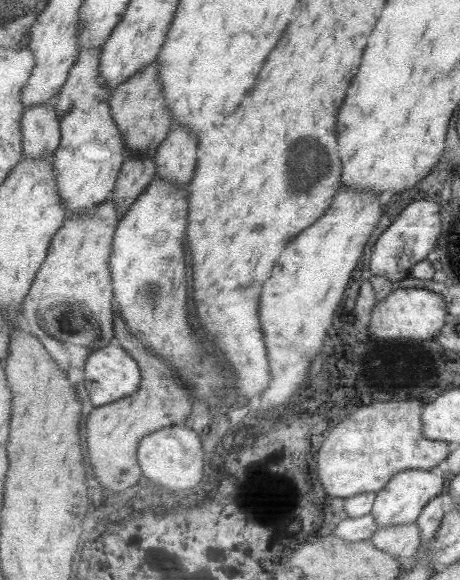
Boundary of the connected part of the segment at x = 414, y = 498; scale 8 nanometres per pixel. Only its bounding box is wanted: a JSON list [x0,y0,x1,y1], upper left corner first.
[372,469,444,528]

